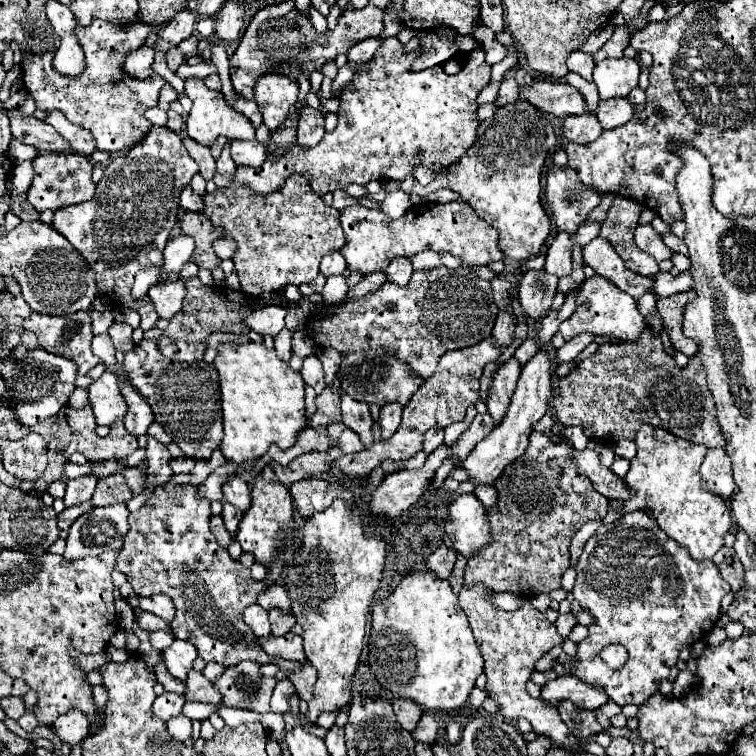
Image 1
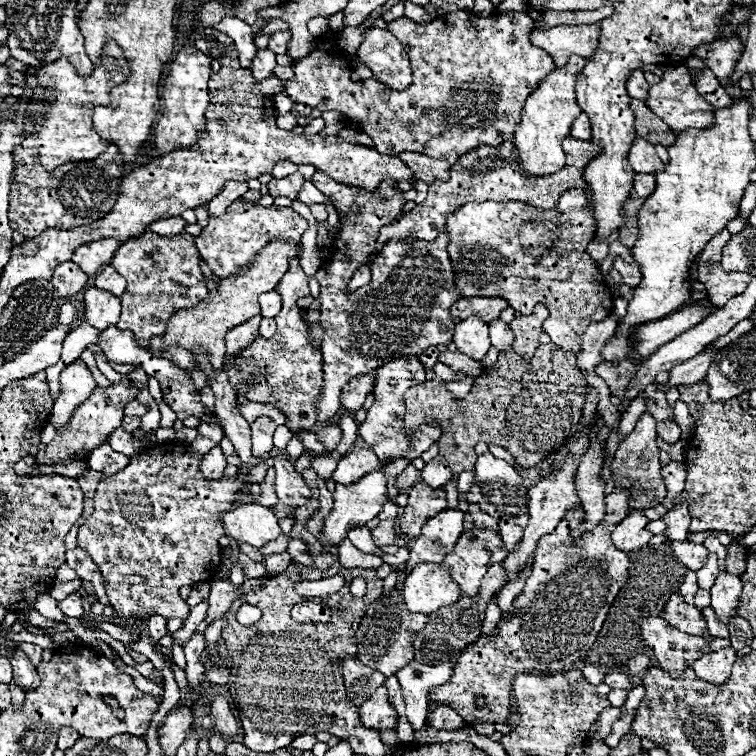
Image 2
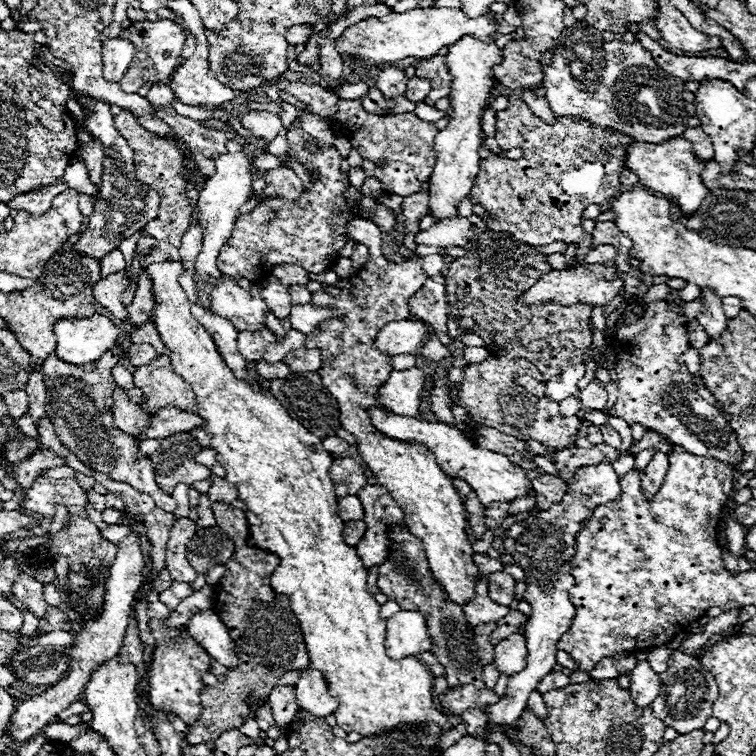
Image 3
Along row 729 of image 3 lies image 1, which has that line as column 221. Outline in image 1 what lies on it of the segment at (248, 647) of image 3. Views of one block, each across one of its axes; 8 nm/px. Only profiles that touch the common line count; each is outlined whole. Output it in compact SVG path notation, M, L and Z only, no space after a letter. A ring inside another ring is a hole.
M292 174L284 186L268 196L252 192L248 186L232 182L204 196L202 214L220 228L224 238L236 242L232 256L242 290L254 296L262 292L280 292L288 284L312 282L318 276L322 256L344 246L344 232L338 222L338 210L322 202L308 186L302 174Z

